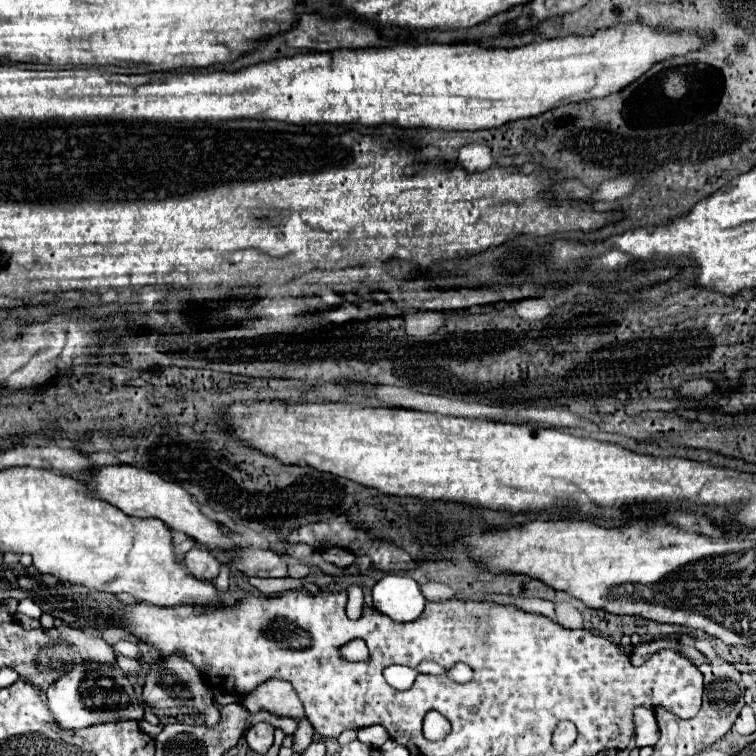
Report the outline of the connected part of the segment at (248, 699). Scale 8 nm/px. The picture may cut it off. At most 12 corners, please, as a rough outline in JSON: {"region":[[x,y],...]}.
{"region":[[271,678],[239,694],[249,712],[305,718],[289,682]]}

